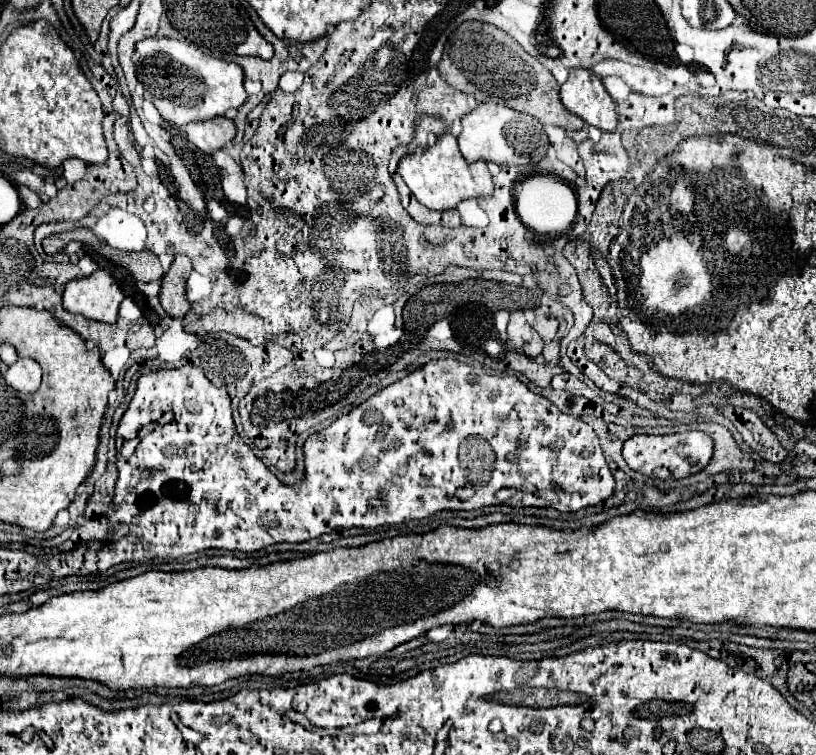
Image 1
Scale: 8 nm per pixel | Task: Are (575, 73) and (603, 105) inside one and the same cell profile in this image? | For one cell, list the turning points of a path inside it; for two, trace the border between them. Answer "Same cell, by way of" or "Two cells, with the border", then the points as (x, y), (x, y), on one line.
Same cell, by way of (584, 96)

